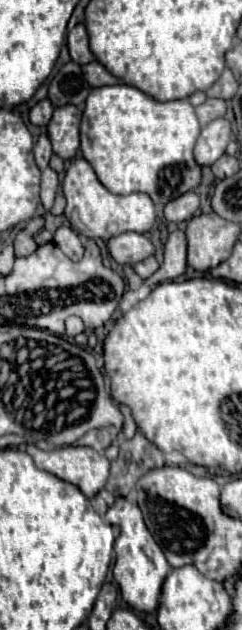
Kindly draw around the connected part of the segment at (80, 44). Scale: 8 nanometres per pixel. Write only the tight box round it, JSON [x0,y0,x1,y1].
[68,23,94,65]

